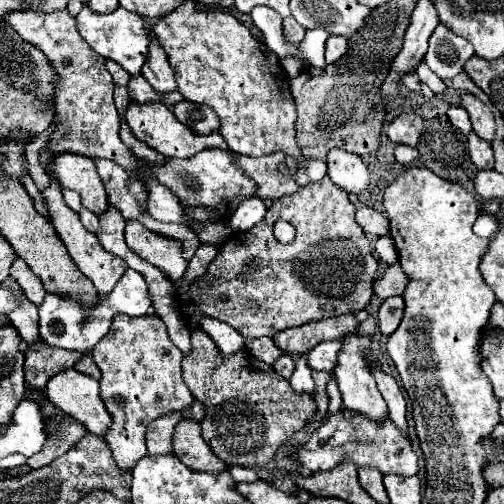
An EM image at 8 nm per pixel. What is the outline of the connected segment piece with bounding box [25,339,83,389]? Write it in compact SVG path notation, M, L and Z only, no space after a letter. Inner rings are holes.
M39 339L31 349L25 353L25 383L45 389L45 383L59 371L73 367L83 353L79 351L65 351L61 347L53 347Z

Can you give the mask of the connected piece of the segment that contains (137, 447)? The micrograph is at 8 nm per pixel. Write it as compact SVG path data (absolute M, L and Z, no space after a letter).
M115 315L109 335L93 347L91 357L101 369L101 399L107 411L113 415L113 427L105 435L113 459L121 469L131 469L145 451L145 429L147 425L163 415L183 411L195 399L181 377L183 353L169 339L165 323L155 315L129 317Z

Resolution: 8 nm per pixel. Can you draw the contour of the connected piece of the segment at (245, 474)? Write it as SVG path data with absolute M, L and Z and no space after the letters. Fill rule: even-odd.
M233 465L229 471L231 471L231 475L233 475L233 479L237 483L241 483L241 481L251 483L251 481L257 481L259 479L257 477L257 471L253 467L237 467L237 465Z

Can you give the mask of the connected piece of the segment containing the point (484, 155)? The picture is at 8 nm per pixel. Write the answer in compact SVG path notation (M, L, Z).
M471 133L471 135L469 135L469 153L471 153L473 163L475 163L479 169L493 169L493 163L495 163L493 149L491 149L491 145L489 145L485 139L481 139L477 133Z

